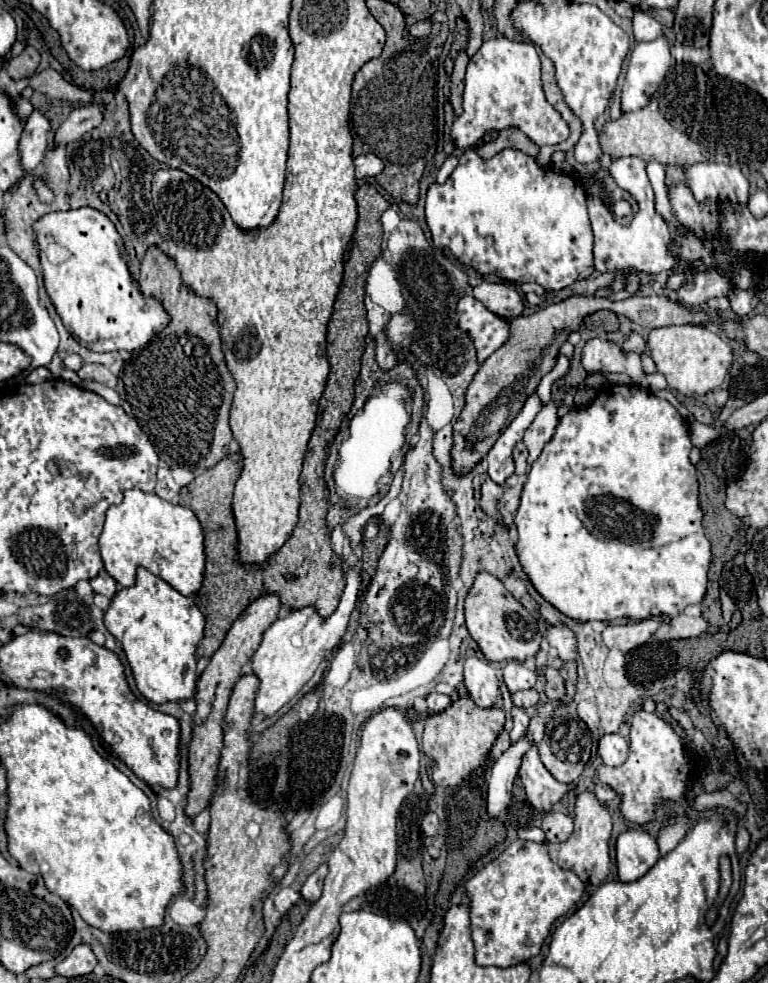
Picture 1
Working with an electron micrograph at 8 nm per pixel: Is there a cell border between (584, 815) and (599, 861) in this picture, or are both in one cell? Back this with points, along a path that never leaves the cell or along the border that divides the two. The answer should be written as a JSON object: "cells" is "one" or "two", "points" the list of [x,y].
{"cells":"one","points":[[598,856]]}

